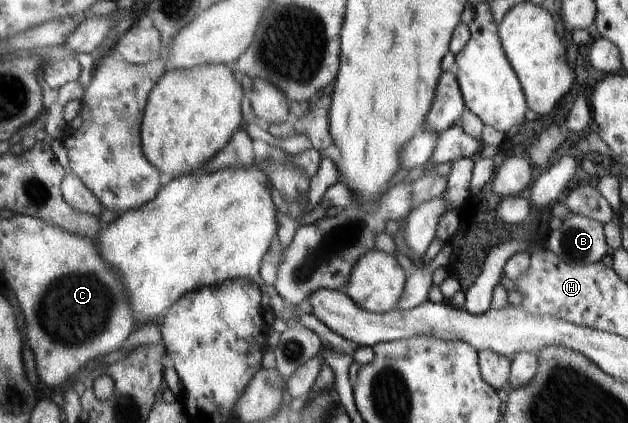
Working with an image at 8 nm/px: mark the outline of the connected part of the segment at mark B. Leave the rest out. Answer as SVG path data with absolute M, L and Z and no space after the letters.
M571 213L565 220L546 241L546 248L564 263L586 266L611 253L600 221Z

